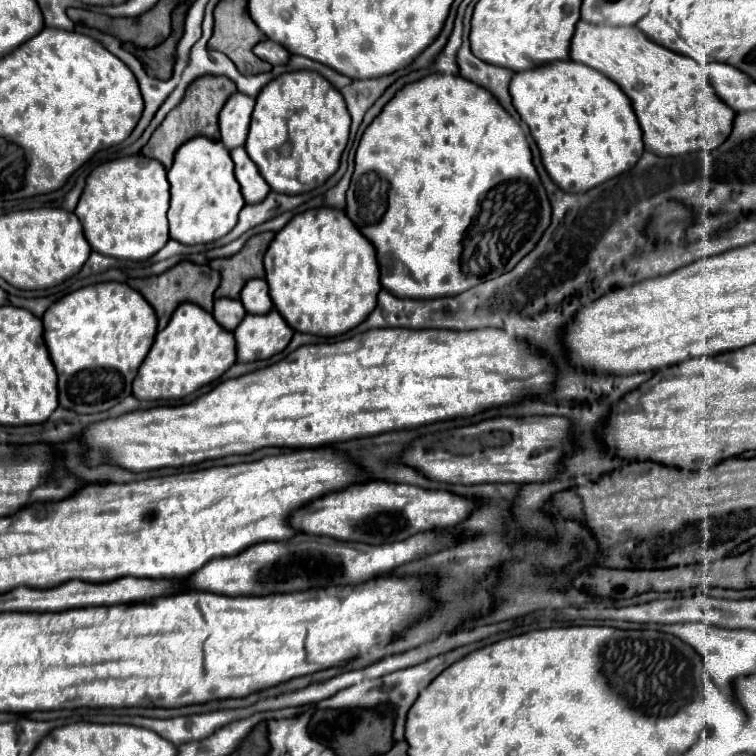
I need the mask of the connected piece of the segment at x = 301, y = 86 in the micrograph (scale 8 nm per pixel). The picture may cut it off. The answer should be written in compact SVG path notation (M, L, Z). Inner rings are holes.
M298 70L272 80L258 94L244 148L272 190L302 194L322 186L338 170L348 132L350 114L342 94L318 72Z

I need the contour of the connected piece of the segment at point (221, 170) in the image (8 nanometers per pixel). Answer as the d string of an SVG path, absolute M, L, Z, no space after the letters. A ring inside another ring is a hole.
M192 138L180 146L172 168L168 170L170 208L168 224L170 238L180 244L208 244L226 236L238 222L238 212L244 208L240 186L234 178L234 162L230 152L218 140Z

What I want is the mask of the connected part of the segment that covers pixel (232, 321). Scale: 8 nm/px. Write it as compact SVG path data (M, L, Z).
M218 298L218 300L214 302L214 312L212 312L212 316L216 318L216 322L218 322L224 330L232 332L232 330L240 324L240 320L246 316L246 310L244 310L244 306L242 306L240 300Z

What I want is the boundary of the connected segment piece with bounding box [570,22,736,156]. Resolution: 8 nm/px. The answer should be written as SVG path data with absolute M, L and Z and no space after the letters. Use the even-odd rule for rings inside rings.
M578 22L576 34L572 40L570 60L602 72L604 76L614 80L624 90L624 94L632 100L632 108L638 116L638 122L640 122L640 128L644 134L644 148L652 154L680 156L680 154L696 152L696 150L712 152L732 132L732 120L736 114L734 114L734 110L724 106L724 102L720 102L720 98L712 90L708 72L704 68L700 68L700 66L710 66L712 62L707 65L696 64L692 58L680 56L680 54L648 40L636 26L612 28L612 26L594 26L594 24Z

